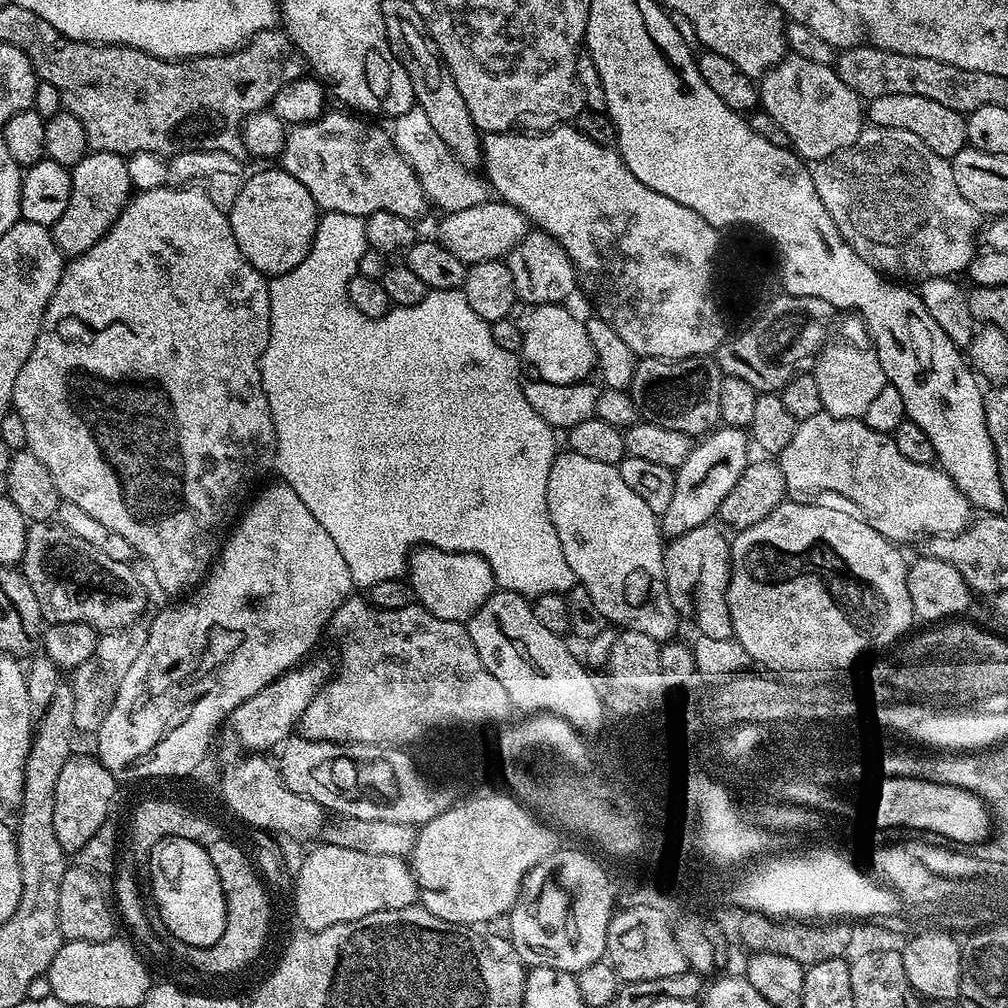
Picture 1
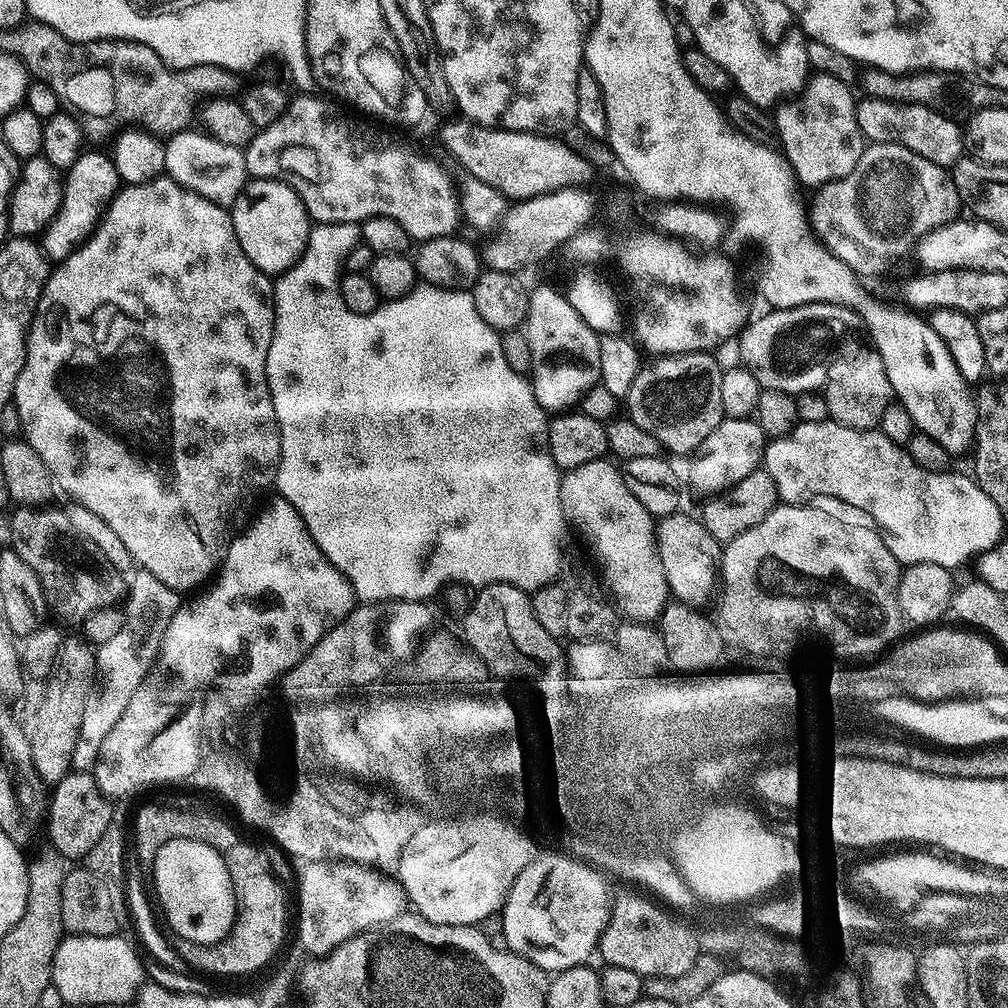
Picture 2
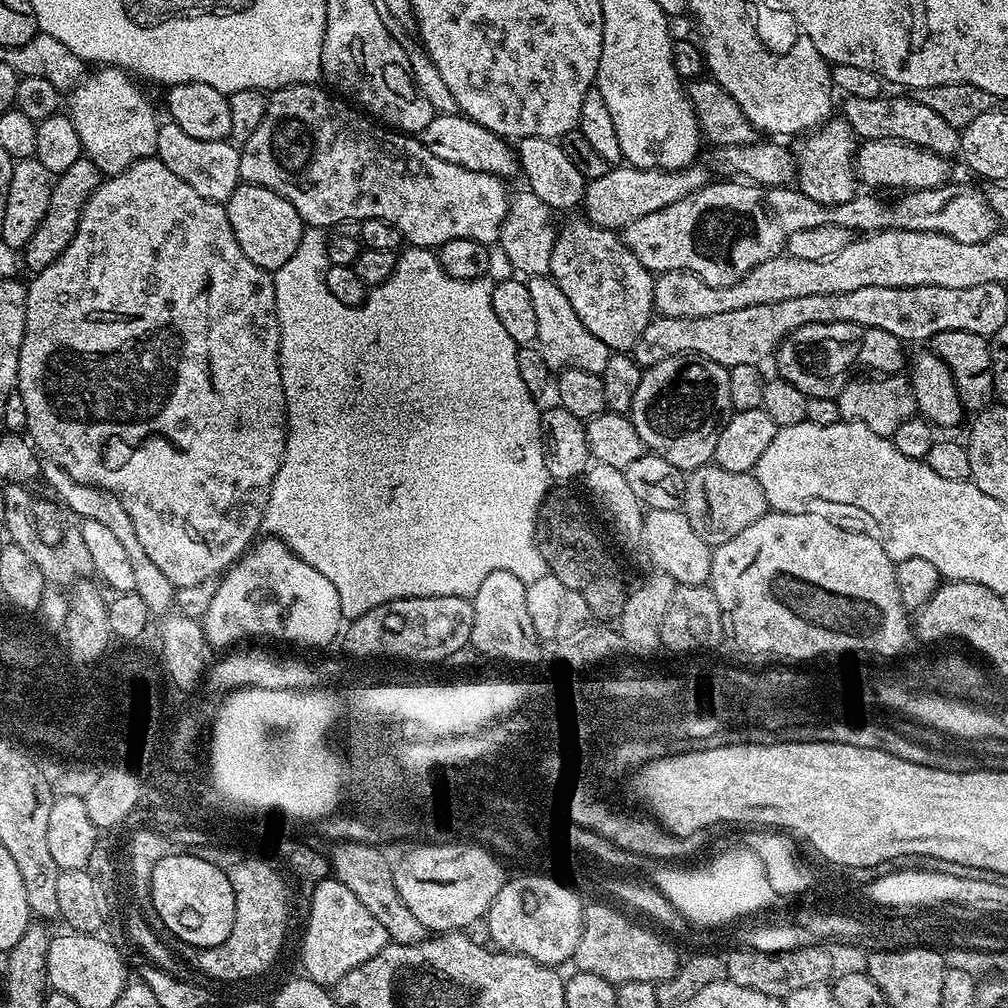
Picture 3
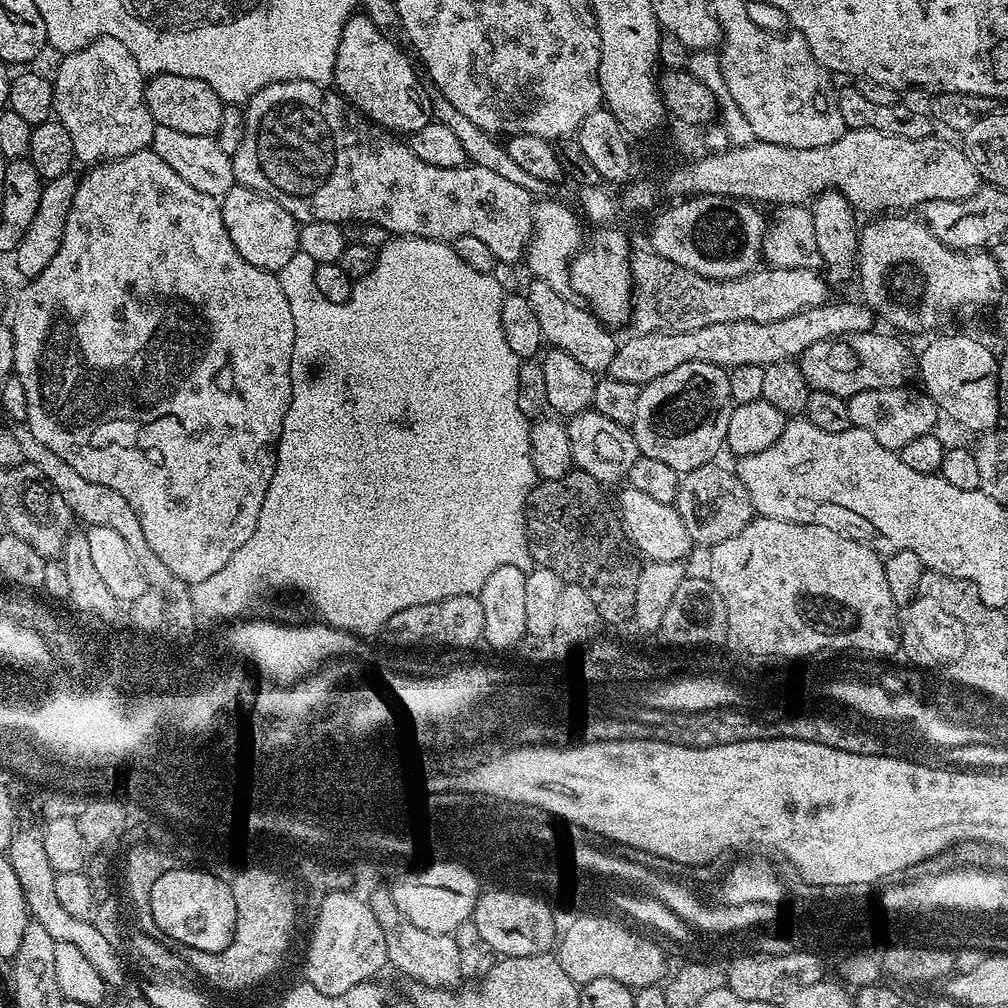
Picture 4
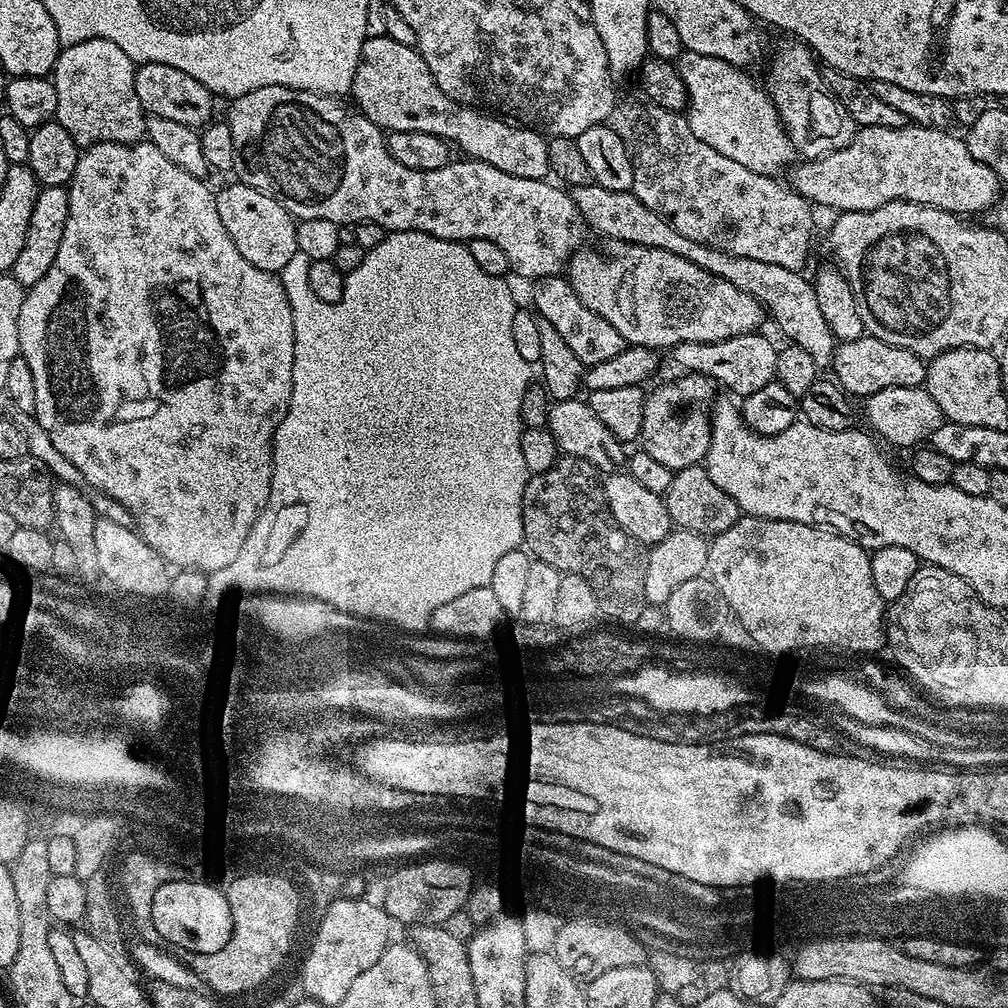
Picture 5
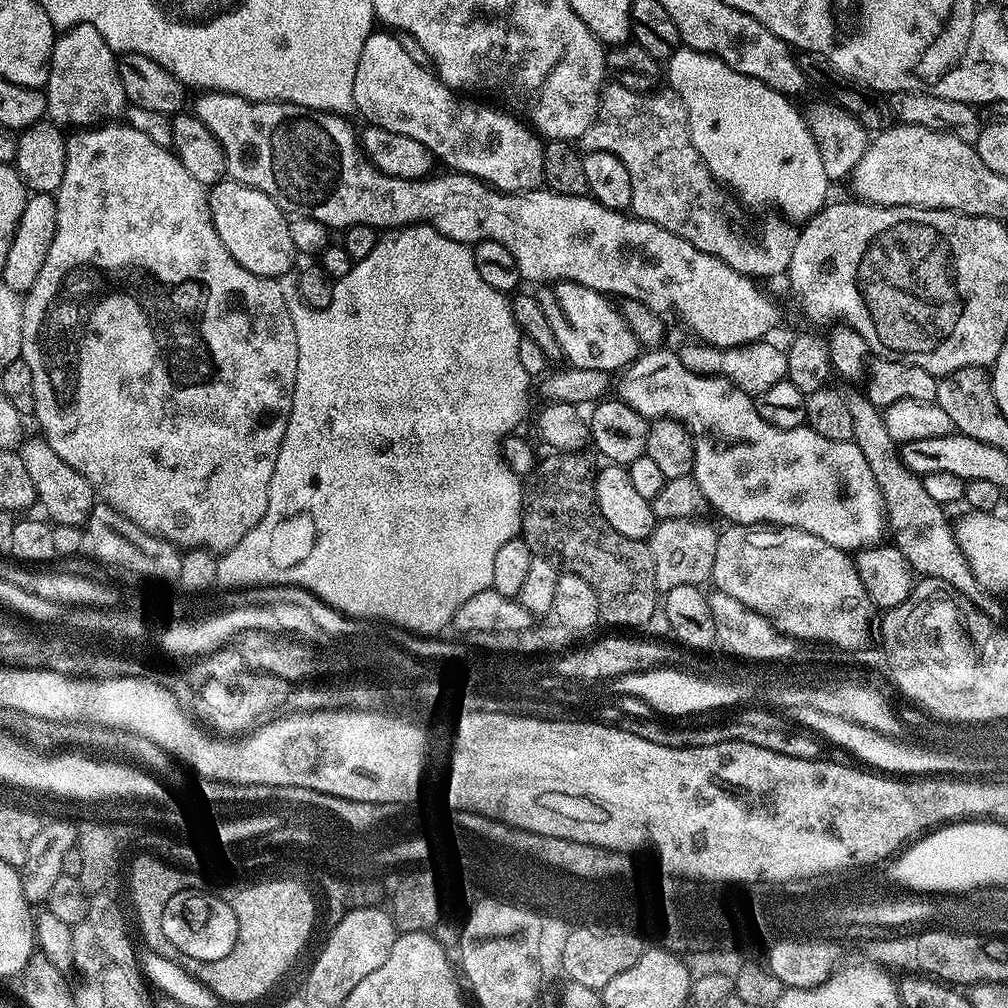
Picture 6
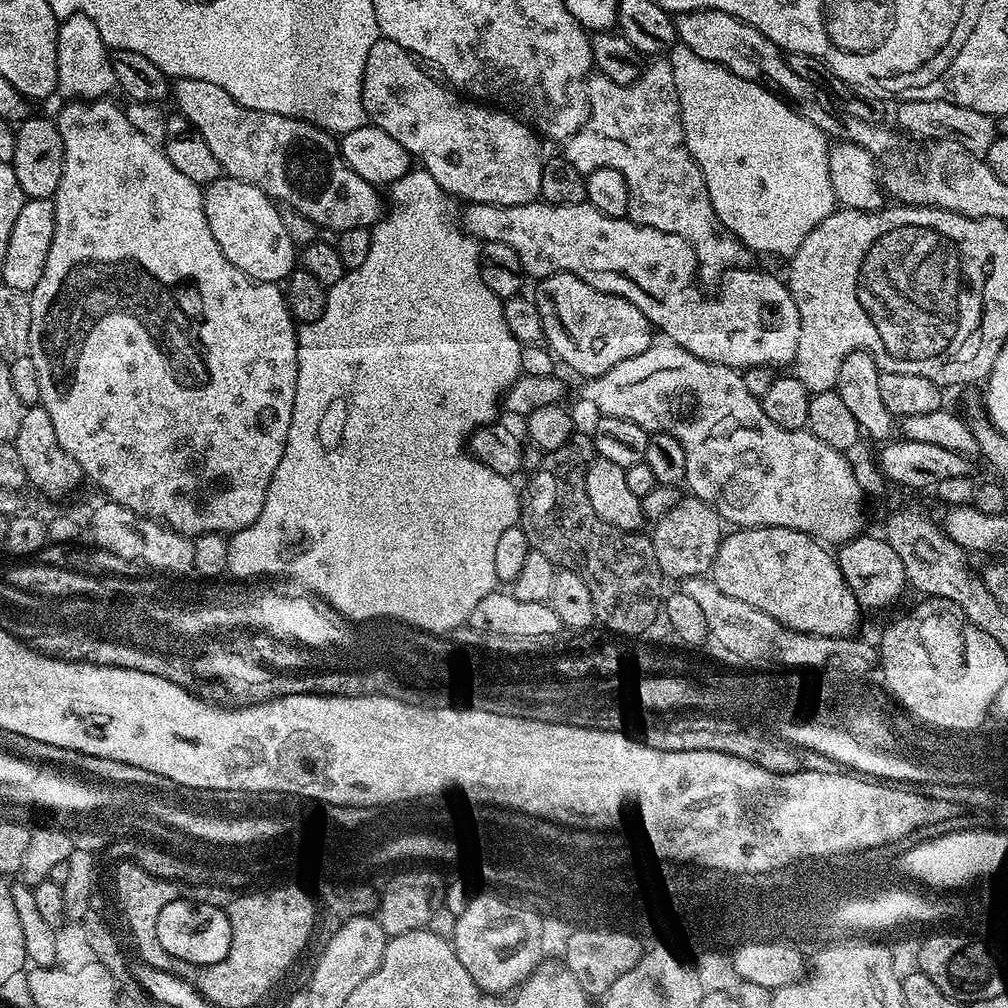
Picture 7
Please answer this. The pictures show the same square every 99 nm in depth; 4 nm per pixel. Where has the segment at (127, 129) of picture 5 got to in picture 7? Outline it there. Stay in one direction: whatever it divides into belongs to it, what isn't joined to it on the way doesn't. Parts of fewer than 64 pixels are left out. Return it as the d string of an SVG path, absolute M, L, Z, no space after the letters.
M74 13L59 21L56 29L58 50L58 78L56 86L59 95L72 102L87 102L111 97L117 91L110 49L105 44L98 26L86 14Z

